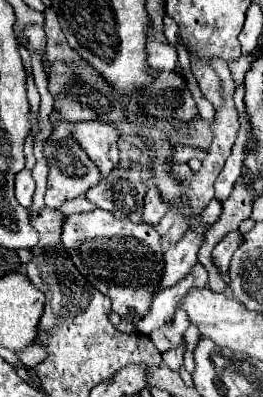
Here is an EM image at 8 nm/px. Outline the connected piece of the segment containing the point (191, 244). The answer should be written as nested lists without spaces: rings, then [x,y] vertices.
[[[185,232],[181,242],[165,248],[165,252],[163,252],[165,270],[163,270],[163,278],[159,282],[159,290],[155,290],[155,294],[159,294],[163,288],[175,286],[181,278],[185,278],[191,272],[191,268],[197,264],[197,252],[199,252],[201,240],[203,238],[199,238],[193,232]]]

